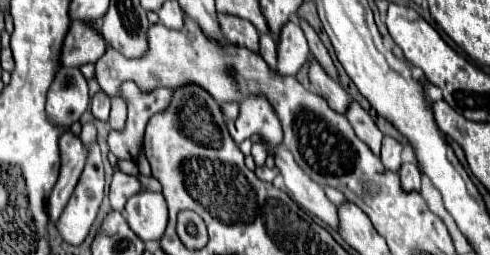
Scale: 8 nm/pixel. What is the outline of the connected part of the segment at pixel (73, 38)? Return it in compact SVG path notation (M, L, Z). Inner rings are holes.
M71 22L61 48L59 64L67 68L79 68L87 62L97 62L97 58L101 58L101 54L105 52L105 46L107 40L99 32L95 32L95 26Z

